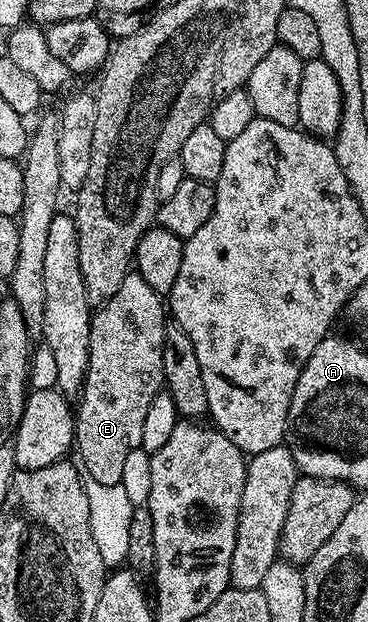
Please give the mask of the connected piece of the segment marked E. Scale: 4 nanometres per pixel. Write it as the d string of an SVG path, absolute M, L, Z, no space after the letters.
M136 271L127 273L120 291L93 310L90 319L90 354L88 371L82 380L82 392L76 401L74 415L74 445L82 456L81 468L86 477L97 483L120 484L124 475L124 459L128 451L139 448L143 434L144 419L153 397L163 392L162 348L164 331L168 324L168 309L163 298Z

